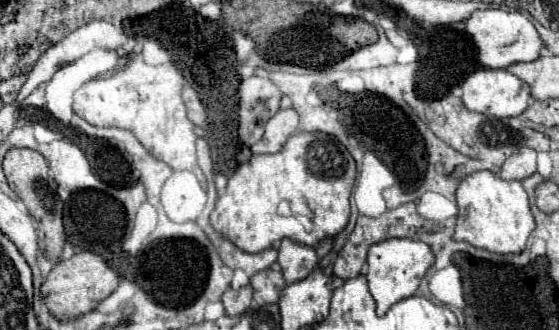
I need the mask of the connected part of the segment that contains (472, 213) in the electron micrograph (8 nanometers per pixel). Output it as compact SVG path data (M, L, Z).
M489 170L475 172L461 180L457 188L457 206L459 214L453 240L463 240L475 248L483 248L495 254L521 254L525 250L529 234L535 228L527 192L521 182L501 180Z

